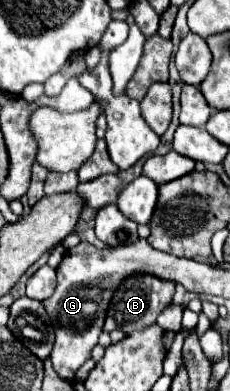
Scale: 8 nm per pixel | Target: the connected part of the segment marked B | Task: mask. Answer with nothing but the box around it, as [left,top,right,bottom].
[104,274,174,332]

